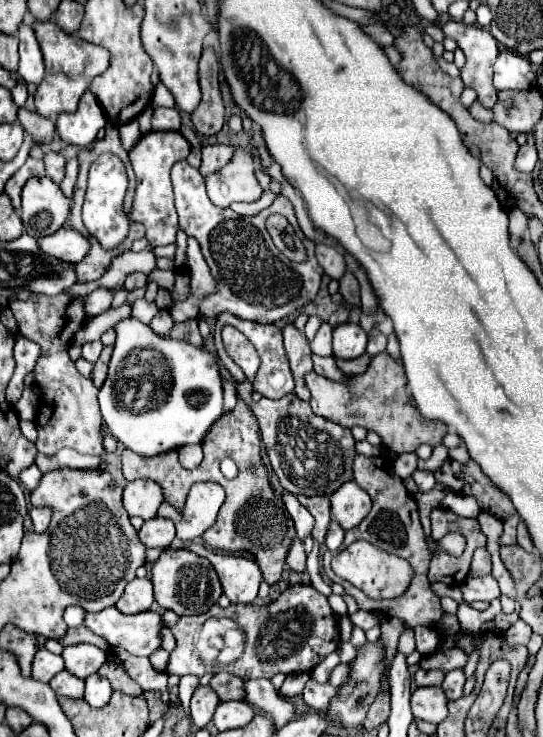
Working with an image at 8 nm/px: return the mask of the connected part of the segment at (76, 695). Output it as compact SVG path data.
M61 671L57 673L51 681L49 681L51 689L61 695L61 697L69 697L69 699L81 699L83 697L83 689L85 689L85 683L77 677L73 677L71 673L67 671Z

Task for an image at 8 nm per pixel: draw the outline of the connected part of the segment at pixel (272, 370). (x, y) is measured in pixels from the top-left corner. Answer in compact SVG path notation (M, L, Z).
M221 313L213 325L213 339L215 339L215 351L217 351L217 357L223 361L223 365L229 369L229 373L233 375L235 381L245 381L245 373L241 371L241 367L229 359L229 355L225 353L223 349L223 341L221 341L221 327L223 325L233 325L237 327L251 343L253 347L259 351L259 357L261 357L261 369L257 371L255 379L253 379L253 389L259 391L263 397L271 397L271 399L279 399L287 393L293 391L293 375L291 375L291 369L289 369L289 363L287 363L287 355L283 351L283 339L281 339L281 329L277 325L263 325L263 323L255 323L255 321L245 321L245 319L239 319L235 317L233 313Z

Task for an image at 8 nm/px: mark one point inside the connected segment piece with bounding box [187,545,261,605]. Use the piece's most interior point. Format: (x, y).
(240, 577)

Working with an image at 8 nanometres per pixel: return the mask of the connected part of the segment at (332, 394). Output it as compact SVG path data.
M387 353L373 357L363 375L347 377L337 383L317 375L315 371L309 371L305 381L311 391L311 407L319 417L325 417L343 427L359 425L367 431L375 431L381 437L381 443L395 453L415 451L423 443L435 447L447 433L445 423L425 419L417 409L411 407L403 365L401 361L393 361Z

